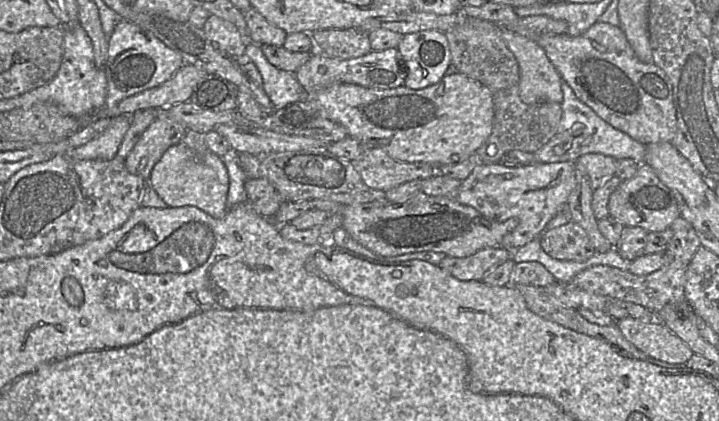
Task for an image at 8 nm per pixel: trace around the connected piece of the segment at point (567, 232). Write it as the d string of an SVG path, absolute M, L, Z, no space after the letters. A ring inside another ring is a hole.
M577 223L546 229L540 236L542 249L559 260L583 262L597 252L587 232Z

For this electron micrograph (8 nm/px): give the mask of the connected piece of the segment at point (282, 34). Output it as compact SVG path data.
M256 9L244 12L247 25L246 41L257 45L283 46L287 33L279 27L270 24Z

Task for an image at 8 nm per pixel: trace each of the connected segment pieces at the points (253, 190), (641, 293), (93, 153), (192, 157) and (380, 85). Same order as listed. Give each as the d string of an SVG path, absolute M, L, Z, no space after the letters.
M264 178L248 179L245 183L247 202L261 216L272 219L283 199L271 183Z
M680 216L669 228L672 229L673 236L664 251L664 265L659 270L647 275L635 275L616 267L595 265L581 271L566 284L573 284L596 295L638 304L654 313L658 313L667 304L686 300L686 270L701 243L691 223Z
M120 115L108 120L109 125L103 133L67 154L77 160L111 160L117 156L123 137L130 126L131 115Z
M183 143L170 147L153 167L148 184L169 207L195 206L216 219L223 218L229 209L227 168L211 151L198 155Z
M389 48L351 59L339 59L320 52L312 52L309 60L295 72L295 75L307 94L315 94L323 88L339 83L356 84L374 89L396 88L404 86L407 71L398 50Z

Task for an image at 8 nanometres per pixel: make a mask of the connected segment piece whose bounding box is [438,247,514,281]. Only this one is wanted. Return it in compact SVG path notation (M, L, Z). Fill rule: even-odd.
M500 247L484 248L463 257L446 256L438 266L459 280L482 280L487 272L512 258L514 250Z

